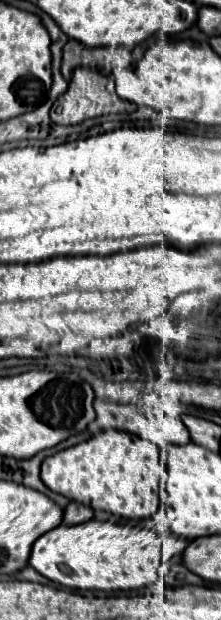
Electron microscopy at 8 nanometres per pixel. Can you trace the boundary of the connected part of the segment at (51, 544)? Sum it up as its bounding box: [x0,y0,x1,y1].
[30,520,160,590]

